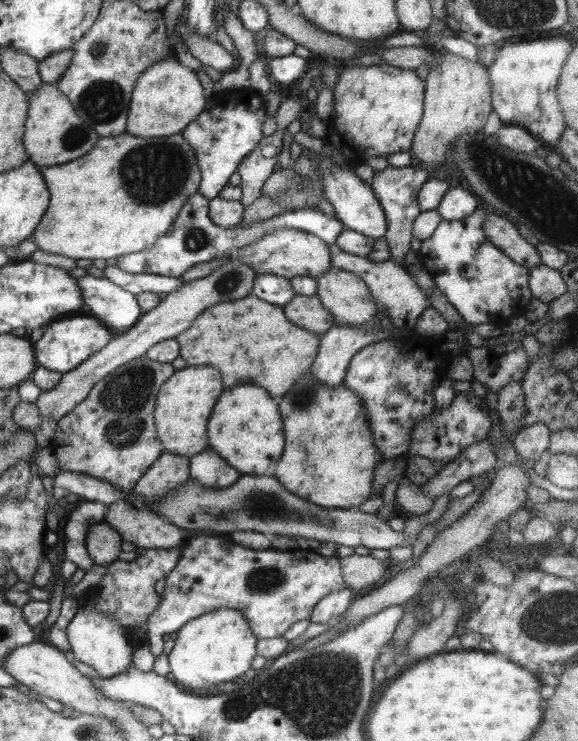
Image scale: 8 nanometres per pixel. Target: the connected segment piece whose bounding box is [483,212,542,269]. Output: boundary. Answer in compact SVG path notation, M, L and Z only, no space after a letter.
M495 212L486 213L483 230L485 238L516 264L527 269L542 264L536 246L529 244L517 230L517 224Z

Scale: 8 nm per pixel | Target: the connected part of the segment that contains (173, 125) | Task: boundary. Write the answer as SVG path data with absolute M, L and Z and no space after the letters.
M174 50L162 61L152 63L140 75L132 92L132 102L128 110L128 132L134 136L173 136L181 134L207 106L203 86L197 74L182 65Z

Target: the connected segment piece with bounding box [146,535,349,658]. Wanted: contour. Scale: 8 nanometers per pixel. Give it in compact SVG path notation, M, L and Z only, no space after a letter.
M207 535L189 536L182 544L182 554L176 566L166 575L163 602L149 617L146 644L155 658L161 656L165 643L164 634L178 632L186 623L219 609L242 613L258 639L283 637L292 624L309 619L316 604L324 596L348 588L342 575L340 557L336 554L329 557L319 554L318 551L299 547L289 551L274 548L252 550L234 541L225 540L221 535L215 538Z

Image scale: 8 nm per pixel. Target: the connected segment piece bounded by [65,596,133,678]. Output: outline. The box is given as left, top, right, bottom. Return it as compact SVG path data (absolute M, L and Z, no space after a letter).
M87 596L79 597L78 601L79 610L65 630L70 641L70 653L80 662L92 666L99 678L112 678L126 672L132 662L133 648L125 638L120 624L107 615L98 613L93 606L93 601L88 601Z

